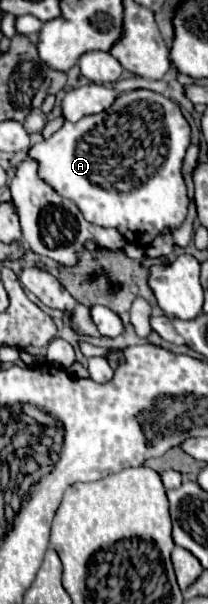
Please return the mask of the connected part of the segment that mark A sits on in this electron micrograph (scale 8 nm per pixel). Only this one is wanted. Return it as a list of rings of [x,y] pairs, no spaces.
[[[139,89],[121,93],[119,99],[99,115],[87,115],[77,123],[65,121],[49,139],[35,143],[27,151],[27,157],[37,161],[39,177],[61,197],[71,199],[89,223],[113,227],[127,239],[127,243],[147,247],[165,229],[173,231],[181,227],[187,217],[189,197],[181,175],[181,163],[189,143],[191,129],[177,103],[165,95]]]

